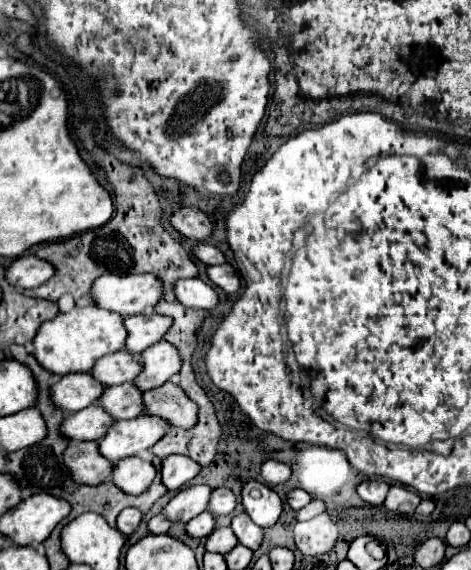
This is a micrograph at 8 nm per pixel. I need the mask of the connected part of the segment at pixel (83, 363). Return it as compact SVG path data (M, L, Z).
M95 304L89 306L75 306L67 314L57 314L53 320L47 320L37 330L33 338L33 356L35 360L51 374L65 376L73 372L89 372L93 362L105 354L117 352L123 348L125 332L123 332L123 318L115 312L107 312Z

